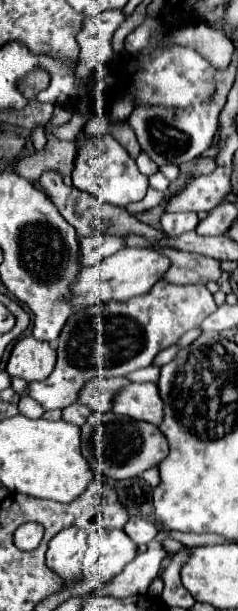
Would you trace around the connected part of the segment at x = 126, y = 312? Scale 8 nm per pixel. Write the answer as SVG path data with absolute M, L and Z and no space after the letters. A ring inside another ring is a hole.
M158 281L146 295L130 301L108 301L78 309L64 325L58 339L58 361L50 377L30 383L30 397L44 409L64 409L78 401L78 389L96 377L124 377L136 369L152 365L154 357L178 343L178 339L198 327L218 305L206 285L174 285Z

